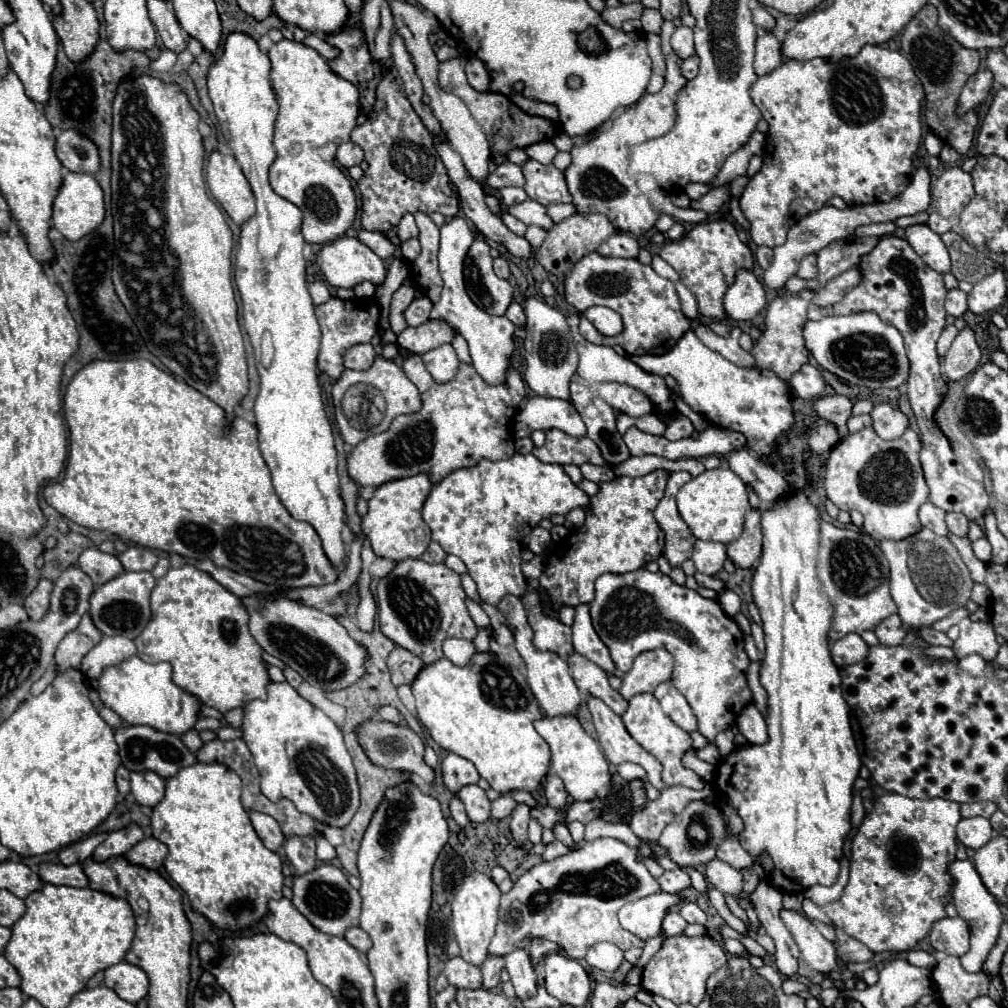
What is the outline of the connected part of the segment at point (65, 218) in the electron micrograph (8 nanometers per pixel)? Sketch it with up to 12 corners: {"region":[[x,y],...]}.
{"region":[[67,173],[53,199],[53,227],[79,241],[105,217],[89,173]]}

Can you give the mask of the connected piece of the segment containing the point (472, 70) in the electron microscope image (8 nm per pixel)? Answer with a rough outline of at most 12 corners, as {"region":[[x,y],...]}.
{"region":[[469,59],[465,75],[475,91],[489,89],[489,73],[479,59]]}

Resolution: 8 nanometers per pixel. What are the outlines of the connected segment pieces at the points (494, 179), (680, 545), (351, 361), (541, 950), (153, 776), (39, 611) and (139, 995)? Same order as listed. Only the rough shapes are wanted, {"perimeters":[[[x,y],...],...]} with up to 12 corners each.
{"perimeters":[[[501,163],[483,181],[489,189],[523,187],[519,165]],[[671,473],[655,519],[665,531],[671,567],[691,559],[695,537],[681,519],[677,491],[691,479]],[[353,345],[343,357],[347,369],[369,367],[373,345]],[[535,937],[529,941],[533,967],[543,961],[547,953],[557,951],[555,943]],[[133,771],[131,793],[139,805],[155,807],[165,779],[153,771]],[[41,579],[25,599],[27,615],[41,619],[49,607],[53,583]],[[121,961],[105,969],[105,985],[129,1003],[149,989],[145,971]]]}

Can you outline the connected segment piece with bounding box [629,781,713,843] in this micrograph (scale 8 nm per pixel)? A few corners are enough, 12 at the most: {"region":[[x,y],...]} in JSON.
{"region":[[641,781],[629,783],[633,833],[655,843],[691,803],[713,798],[713,785],[695,791],[667,787],[649,801]]}

